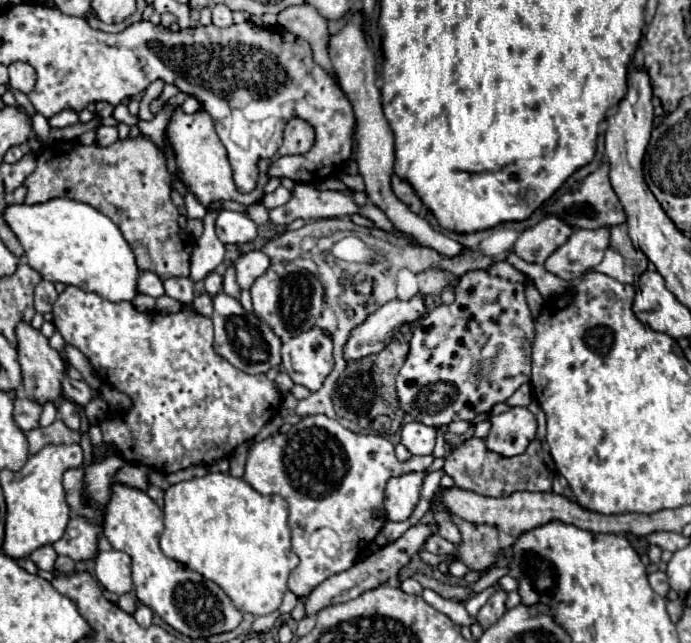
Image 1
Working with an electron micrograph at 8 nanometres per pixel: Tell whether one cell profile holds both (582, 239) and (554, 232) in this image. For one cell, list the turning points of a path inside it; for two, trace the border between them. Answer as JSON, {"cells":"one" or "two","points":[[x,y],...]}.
{"cells":"two","points":[[544,264],[545,260],[557,248],[567,243],[574,229]]}

